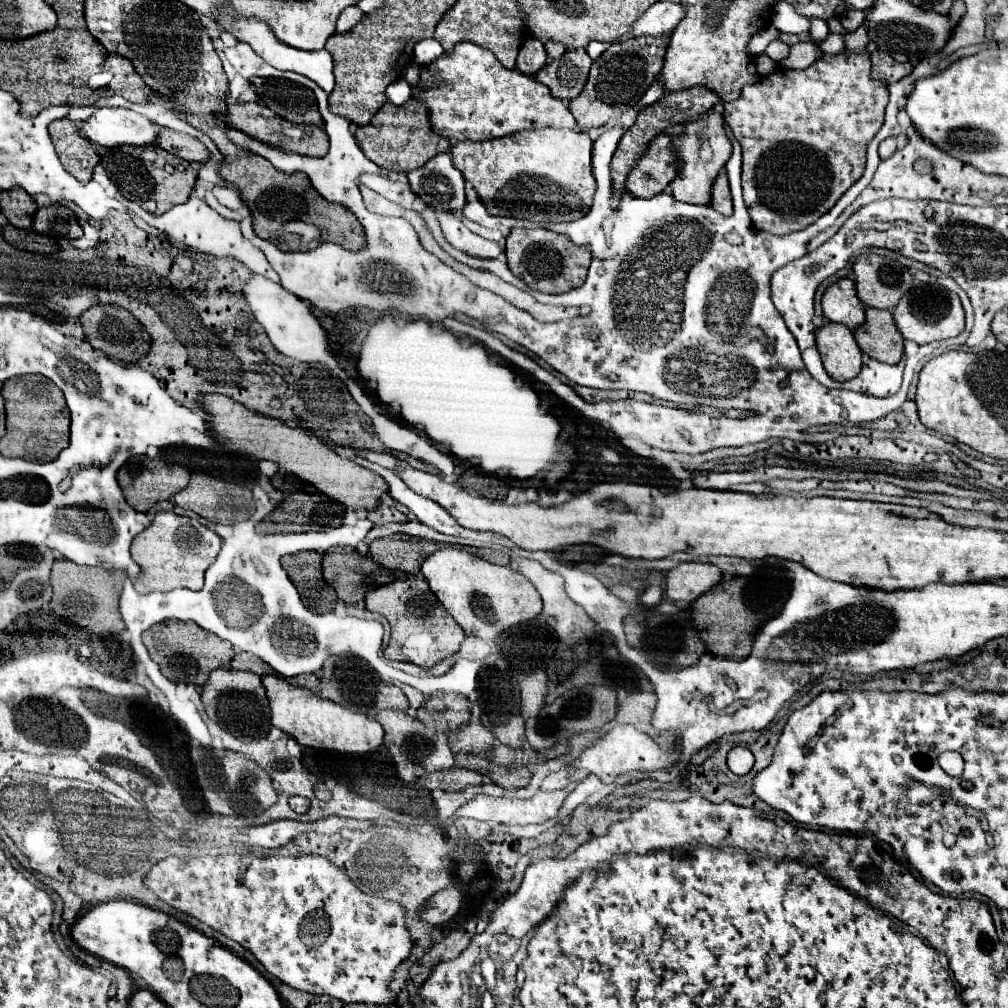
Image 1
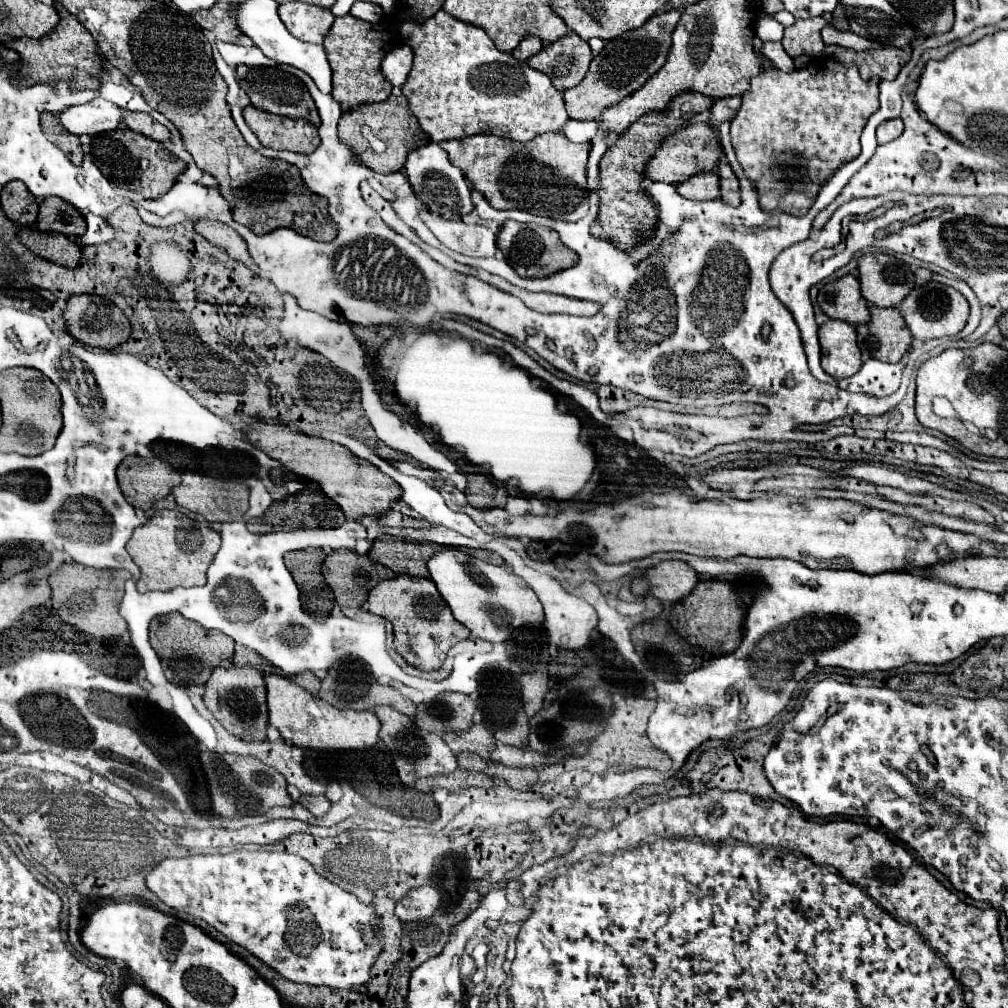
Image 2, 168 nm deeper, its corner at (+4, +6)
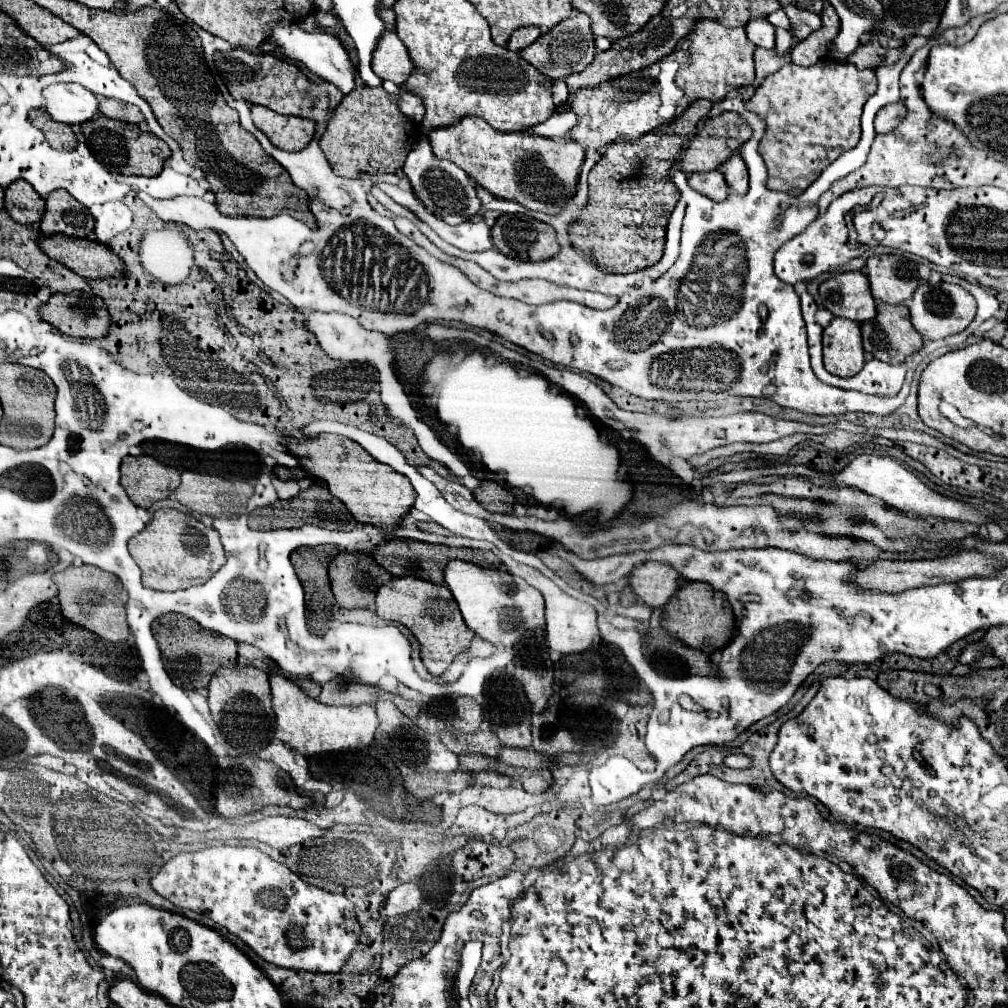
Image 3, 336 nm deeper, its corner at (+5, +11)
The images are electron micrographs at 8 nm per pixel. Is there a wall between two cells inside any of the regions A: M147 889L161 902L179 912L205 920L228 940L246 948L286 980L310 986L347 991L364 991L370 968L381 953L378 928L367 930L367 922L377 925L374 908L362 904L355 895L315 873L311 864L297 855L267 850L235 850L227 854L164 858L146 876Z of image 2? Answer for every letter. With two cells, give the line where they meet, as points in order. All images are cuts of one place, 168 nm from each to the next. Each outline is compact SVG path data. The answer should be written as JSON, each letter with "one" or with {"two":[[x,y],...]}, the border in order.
{"A":"one"}

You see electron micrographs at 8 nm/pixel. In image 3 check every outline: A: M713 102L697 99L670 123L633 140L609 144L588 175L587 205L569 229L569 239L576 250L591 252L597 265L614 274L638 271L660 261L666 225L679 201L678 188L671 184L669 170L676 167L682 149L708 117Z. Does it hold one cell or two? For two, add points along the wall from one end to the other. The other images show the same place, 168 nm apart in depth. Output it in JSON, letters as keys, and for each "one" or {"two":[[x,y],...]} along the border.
{"A":"one"}

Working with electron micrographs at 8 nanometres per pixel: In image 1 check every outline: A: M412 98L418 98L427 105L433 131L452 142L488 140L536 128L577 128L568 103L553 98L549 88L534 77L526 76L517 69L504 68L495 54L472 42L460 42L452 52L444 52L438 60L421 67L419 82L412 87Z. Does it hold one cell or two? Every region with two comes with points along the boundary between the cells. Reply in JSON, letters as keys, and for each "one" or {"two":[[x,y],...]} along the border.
{"A":"one"}

